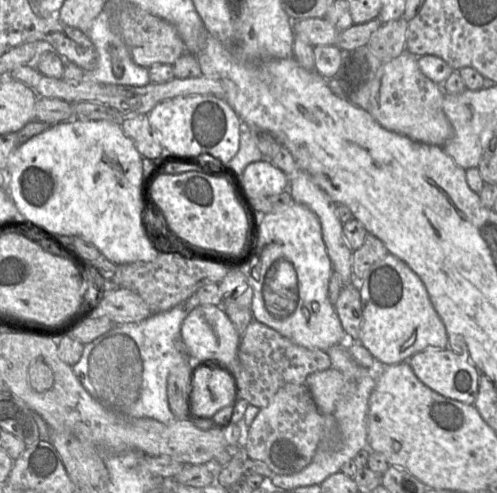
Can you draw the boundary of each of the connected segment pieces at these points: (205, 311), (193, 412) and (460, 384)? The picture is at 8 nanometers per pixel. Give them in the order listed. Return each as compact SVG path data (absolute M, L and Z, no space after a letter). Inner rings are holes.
M200 304L195 307L183 320L180 336L191 359L204 360L233 371L230 364L236 358L241 336L220 306Z
M201 367L194 372L189 394L190 416L212 418L220 409L232 403L234 396L233 379L224 371Z
M430 346L412 355L408 359L408 363L417 378L433 391L465 404L473 404L475 402L481 372L466 354L459 354L450 347Z

